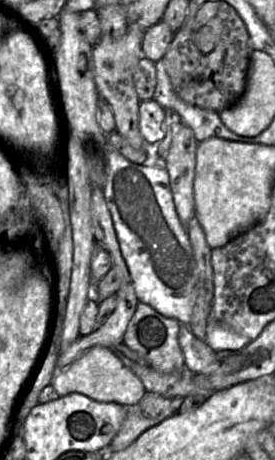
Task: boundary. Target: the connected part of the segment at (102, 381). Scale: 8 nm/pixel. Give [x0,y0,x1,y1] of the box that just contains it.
[51,347,146,406]

